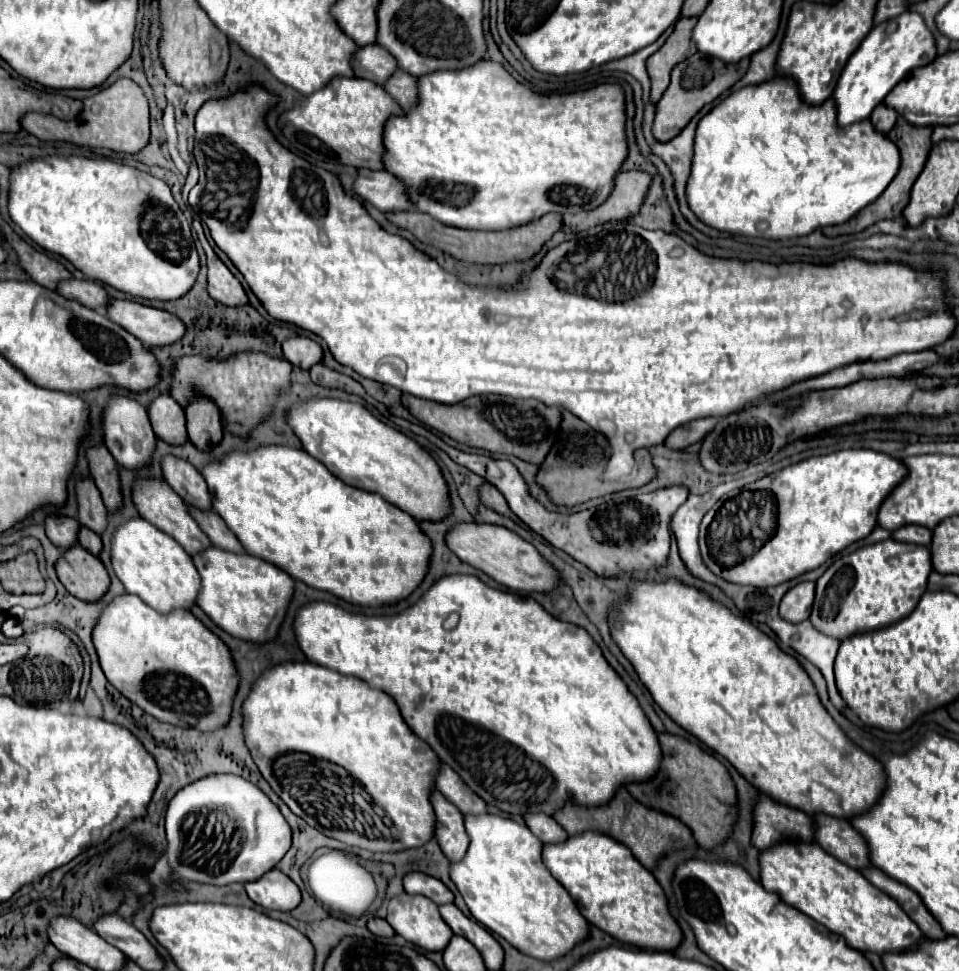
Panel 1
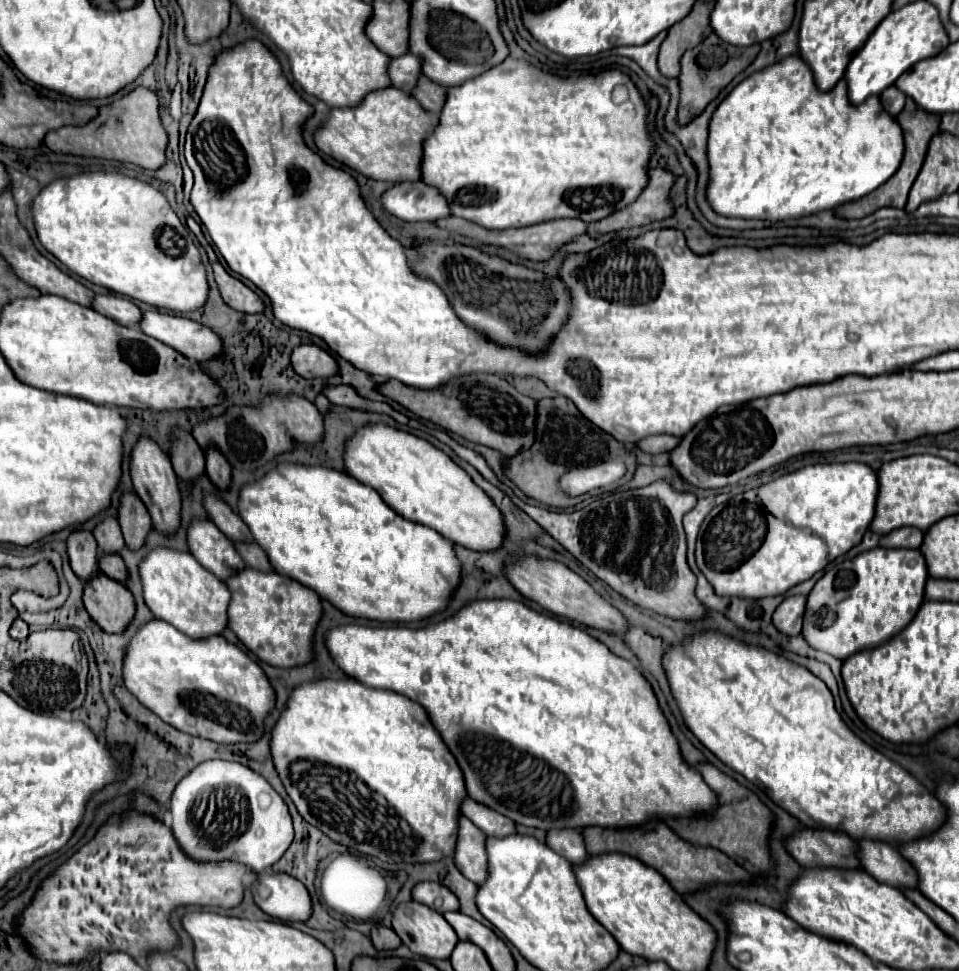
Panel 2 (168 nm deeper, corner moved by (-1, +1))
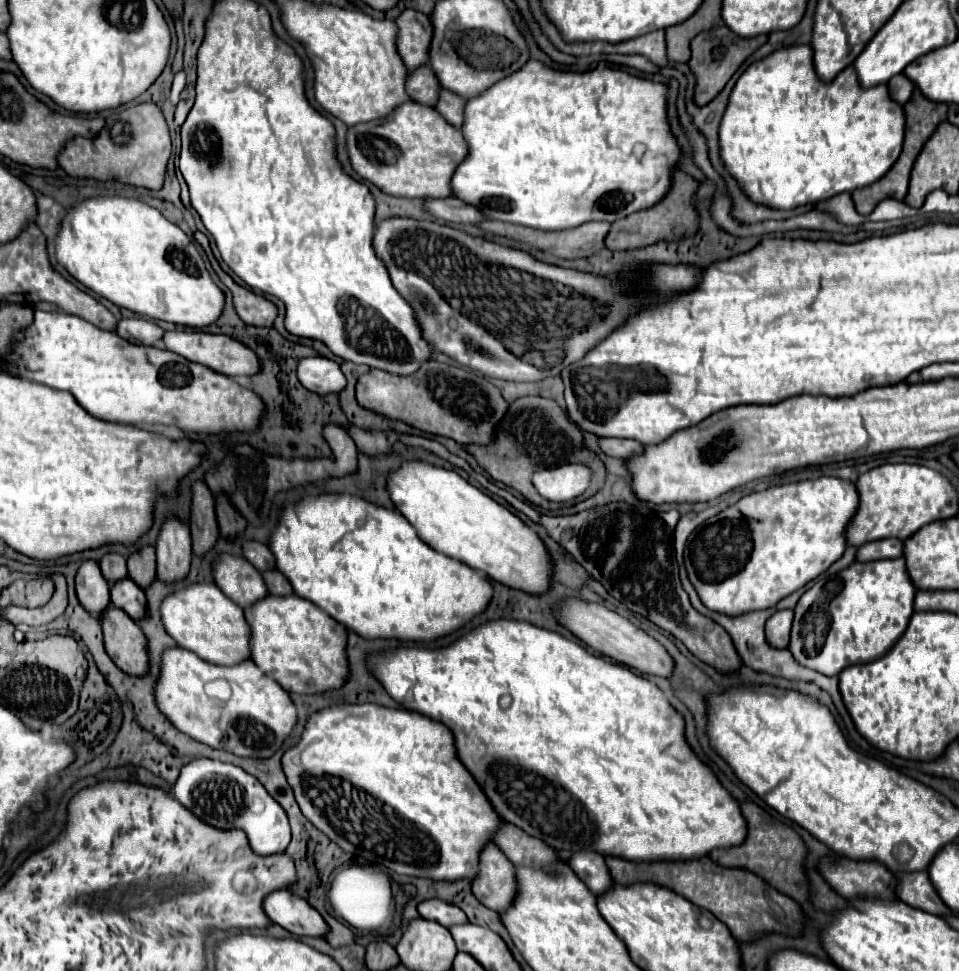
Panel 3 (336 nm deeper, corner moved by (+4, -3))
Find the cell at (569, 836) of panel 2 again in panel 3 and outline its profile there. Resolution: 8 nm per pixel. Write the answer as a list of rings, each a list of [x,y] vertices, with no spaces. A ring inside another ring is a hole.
[[[577,852],[569,858],[569,868],[587,884],[593,894],[609,890],[611,876],[605,866],[605,858],[597,852]]]

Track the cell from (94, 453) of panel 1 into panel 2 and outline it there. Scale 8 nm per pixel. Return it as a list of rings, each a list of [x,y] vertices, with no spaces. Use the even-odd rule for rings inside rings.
[[[124,494],[120,502],[120,516],[118,516],[126,546],[130,550],[140,550],[152,530],[152,520],[142,504],[140,498],[134,494]]]

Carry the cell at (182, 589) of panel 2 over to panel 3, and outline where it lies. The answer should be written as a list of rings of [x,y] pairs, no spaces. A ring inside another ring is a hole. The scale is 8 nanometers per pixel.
[[[191,584],[183,586],[169,596],[161,600],[159,606],[161,620],[165,626],[165,632],[183,648],[195,652],[199,658],[211,664],[237,664],[241,660],[249,658],[249,626],[245,624],[243,608],[237,606],[233,600],[229,600],[215,584]]]

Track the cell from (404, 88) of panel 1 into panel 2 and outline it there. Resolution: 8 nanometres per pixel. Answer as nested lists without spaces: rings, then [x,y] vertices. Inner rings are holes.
[[[422,76],[418,86],[414,88],[412,96],[422,104],[422,108],[438,114],[438,112],[442,112],[442,104],[446,102],[446,88],[438,86],[430,78]]]

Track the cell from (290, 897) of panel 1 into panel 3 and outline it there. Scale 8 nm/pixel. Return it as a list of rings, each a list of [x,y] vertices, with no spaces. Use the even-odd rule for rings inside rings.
[[[273,890],[263,900],[263,910],[271,922],[297,936],[325,936],[327,924],[321,914],[309,906],[307,900],[291,894],[289,890]]]

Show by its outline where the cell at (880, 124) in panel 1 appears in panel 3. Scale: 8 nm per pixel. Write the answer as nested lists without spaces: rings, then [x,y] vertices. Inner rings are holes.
[[[901,74],[901,76],[893,76],[893,80],[889,80],[887,88],[889,88],[891,100],[895,100],[897,104],[905,104],[911,96],[913,84],[909,84],[909,80],[905,80],[905,76]]]

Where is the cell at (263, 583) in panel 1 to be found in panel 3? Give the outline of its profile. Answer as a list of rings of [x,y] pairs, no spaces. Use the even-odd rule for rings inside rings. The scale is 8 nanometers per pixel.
[[[267,594],[257,604],[245,610],[249,624],[251,660],[287,692],[317,694],[329,688],[339,688],[345,680],[345,626],[335,622],[321,608],[295,594],[273,596]]]

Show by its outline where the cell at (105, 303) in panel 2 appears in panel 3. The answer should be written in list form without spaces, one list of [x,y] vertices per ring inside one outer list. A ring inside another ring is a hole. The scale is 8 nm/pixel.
[[[123,318],[117,322],[115,332],[125,340],[133,340],[133,344],[159,344],[163,330],[145,318]]]

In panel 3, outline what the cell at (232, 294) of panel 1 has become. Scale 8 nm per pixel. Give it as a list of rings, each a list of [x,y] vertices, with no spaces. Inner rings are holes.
[[[211,258],[211,264],[213,264],[213,270],[217,272],[219,280],[231,290],[233,294],[233,306],[235,306],[235,312],[239,314],[239,318],[245,322],[245,324],[251,324],[251,326],[271,326],[275,316],[277,316],[277,308],[265,300],[263,296],[257,296],[255,292],[235,284],[221,268],[219,264]]]

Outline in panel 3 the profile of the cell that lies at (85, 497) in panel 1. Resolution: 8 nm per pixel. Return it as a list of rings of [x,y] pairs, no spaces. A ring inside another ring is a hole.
[[[107,552],[101,562],[99,568],[105,576],[105,580],[109,584],[113,584],[113,580],[121,580],[127,576],[127,566],[125,566],[125,558],[119,552]]]

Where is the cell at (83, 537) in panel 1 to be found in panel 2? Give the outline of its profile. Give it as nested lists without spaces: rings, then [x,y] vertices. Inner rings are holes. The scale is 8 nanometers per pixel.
[[[102,554],[100,556],[100,570],[108,576],[108,578],[112,578],[112,580],[116,580],[116,582],[126,582],[128,580],[128,570],[126,570],[126,564],[124,564],[124,560],[122,560],[122,556],[118,556],[118,554]]]

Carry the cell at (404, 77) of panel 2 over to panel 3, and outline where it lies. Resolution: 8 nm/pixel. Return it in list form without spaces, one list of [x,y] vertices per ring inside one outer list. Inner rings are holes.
[[[427,64],[409,70],[405,80],[405,92],[411,100],[433,106],[433,100],[437,100],[437,90],[439,90],[437,78],[433,76],[433,70]]]

